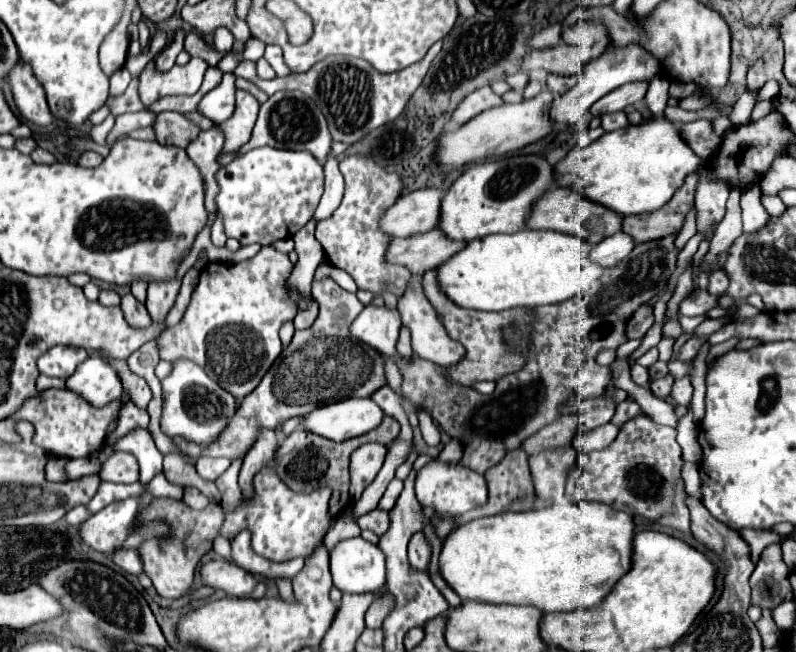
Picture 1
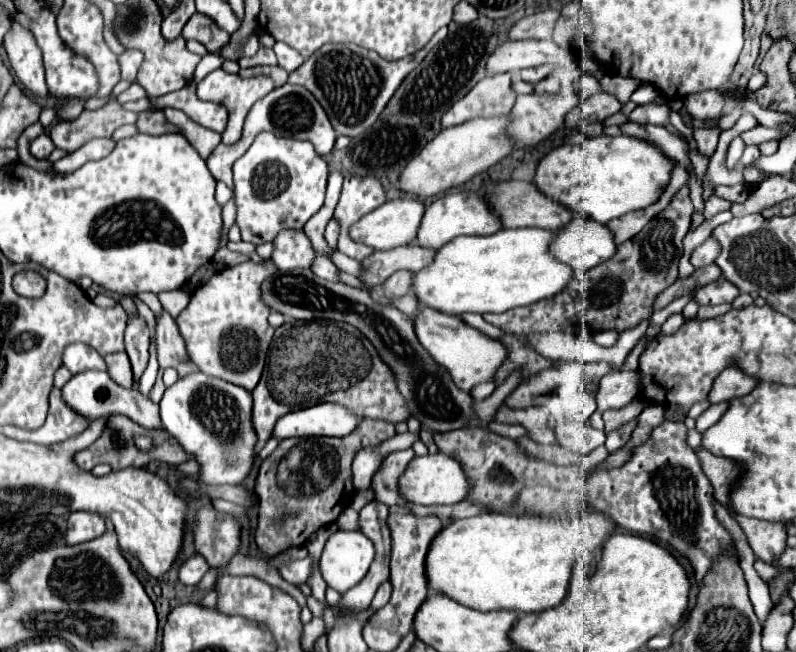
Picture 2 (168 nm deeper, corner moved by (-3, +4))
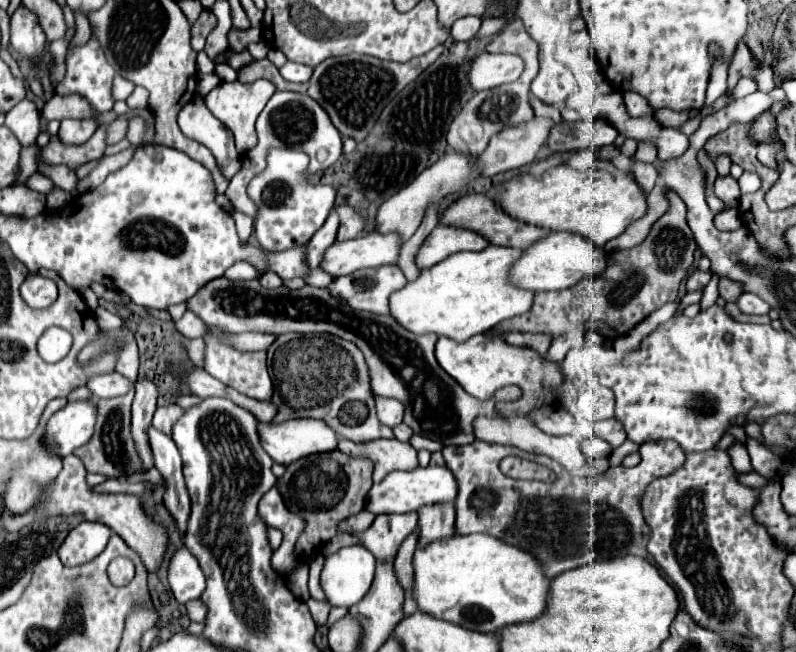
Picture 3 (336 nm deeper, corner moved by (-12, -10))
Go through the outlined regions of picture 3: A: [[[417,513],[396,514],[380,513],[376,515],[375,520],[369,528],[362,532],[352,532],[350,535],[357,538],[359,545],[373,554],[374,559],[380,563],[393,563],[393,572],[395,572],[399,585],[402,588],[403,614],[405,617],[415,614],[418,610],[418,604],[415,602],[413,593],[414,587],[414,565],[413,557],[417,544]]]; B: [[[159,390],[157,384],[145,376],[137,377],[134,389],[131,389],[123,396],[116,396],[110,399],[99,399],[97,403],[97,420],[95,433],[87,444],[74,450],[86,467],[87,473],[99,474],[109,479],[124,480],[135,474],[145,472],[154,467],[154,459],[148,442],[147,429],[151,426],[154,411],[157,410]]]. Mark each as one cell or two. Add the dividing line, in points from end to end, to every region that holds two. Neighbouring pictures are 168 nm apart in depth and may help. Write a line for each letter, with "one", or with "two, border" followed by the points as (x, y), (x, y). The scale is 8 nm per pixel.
A: two, border (416, 531), (412, 531), (400, 543), (393, 563)
B: two, border (134, 389), (130, 406), (130, 431), (136, 451), (145, 470)

